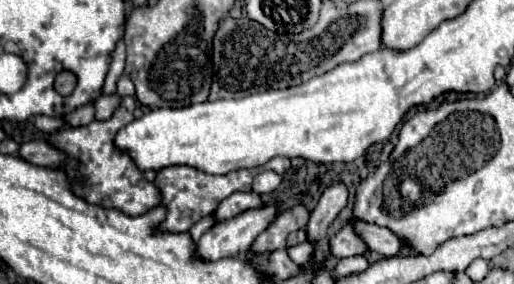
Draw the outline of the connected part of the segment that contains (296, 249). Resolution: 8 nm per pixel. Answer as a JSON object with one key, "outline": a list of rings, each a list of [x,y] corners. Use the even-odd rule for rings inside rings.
{"outline":[[[303,242],[303,244],[297,244],[297,246],[287,248],[287,254],[289,254],[289,258],[291,258],[295,264],[305,266],[305,264],[309,264],[311,258],[313,258],[313,246],[311,246],[309,242]]]}

